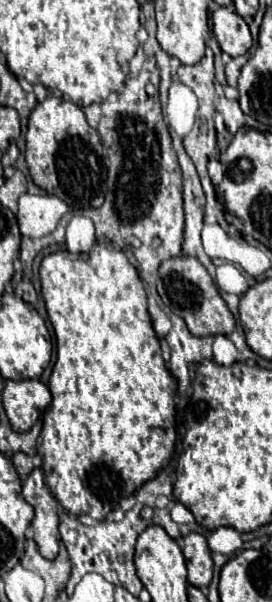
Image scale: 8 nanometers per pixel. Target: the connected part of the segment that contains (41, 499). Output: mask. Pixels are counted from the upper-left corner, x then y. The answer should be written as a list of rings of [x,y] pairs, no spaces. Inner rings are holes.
[[[34,469],[22,485],[22,497],[34,507],[34,541],[44,559],[56,559],[58,555],[58,501],[52,497],[42,469]]]

